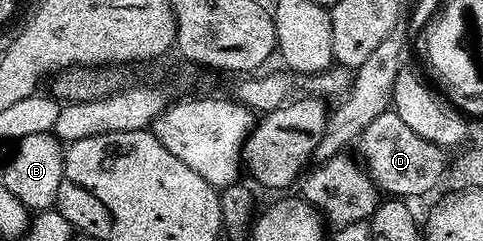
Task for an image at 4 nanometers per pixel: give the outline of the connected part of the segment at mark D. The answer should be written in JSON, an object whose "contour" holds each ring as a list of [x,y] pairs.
{"contour":[[[393,112],[376,116],[376,120],[372,120],[372,124],[368,124],[366,131],[358,138],[356,150],[359,150],[366,157],[364,169],[370,175],[374,185],[378,187],[379,191],[385,192],[390,196],[410,196],[406,194],[428,193],[433,186],[437,187],[439,185],[440,175],[448,162],[448,158],[446,159],[442,155],[445,154],[443,147],[416,136],[412,132],[412,128],[408,128],[408,124],[404,124],[404,120],[400,120],[400,116]]]}

